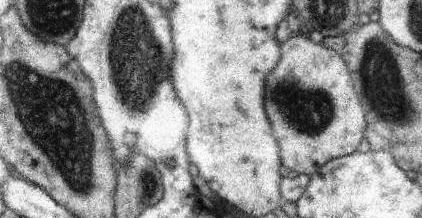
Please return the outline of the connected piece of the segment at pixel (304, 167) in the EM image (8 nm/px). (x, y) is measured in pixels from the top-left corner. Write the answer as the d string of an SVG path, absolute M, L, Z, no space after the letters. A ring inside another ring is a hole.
M300 33L292 34L280 48L282 58L276 66L276 72L270 72L264 80L264 110L272 124L272 132L280 136L280 148L284 148L282 167L287 172L294 170L299 175L314 175L332 159L350 155L354 150L358 150L358 144L364 138L366 118L355 88L352 88L346 64L339 53ZM290 122L294 122L296 128L292 128Z

